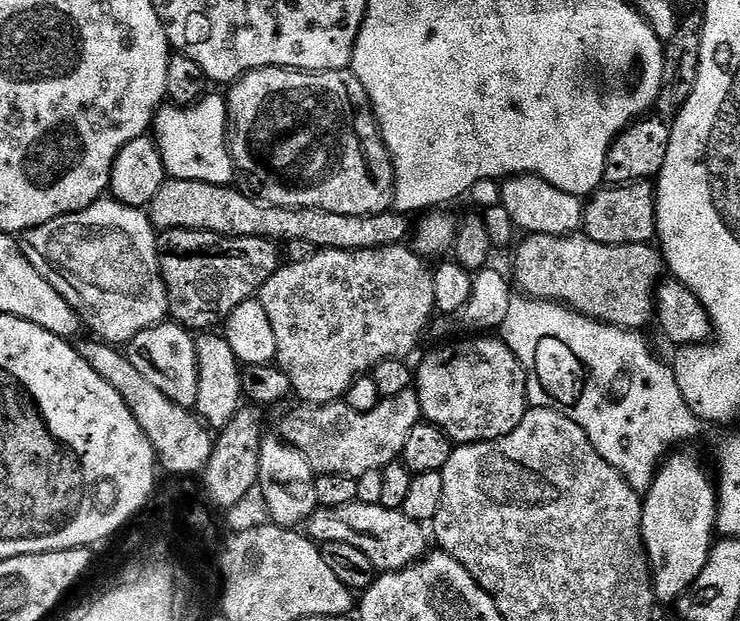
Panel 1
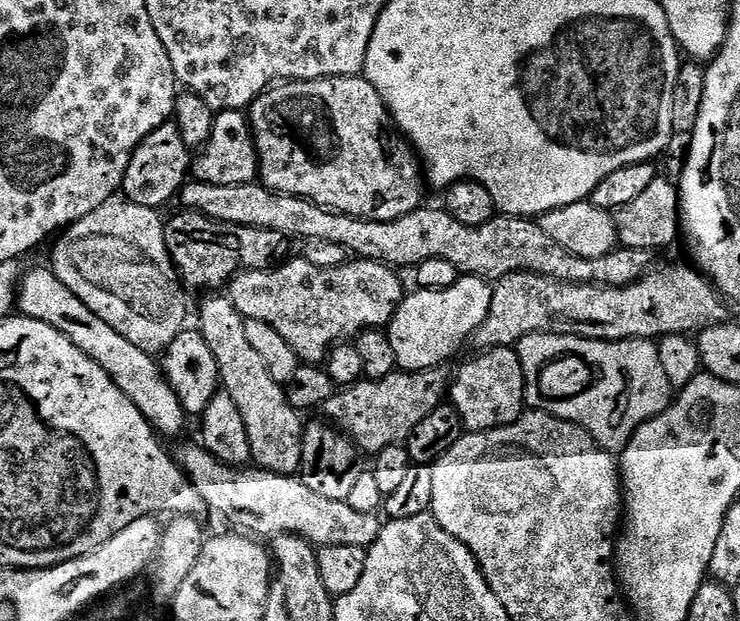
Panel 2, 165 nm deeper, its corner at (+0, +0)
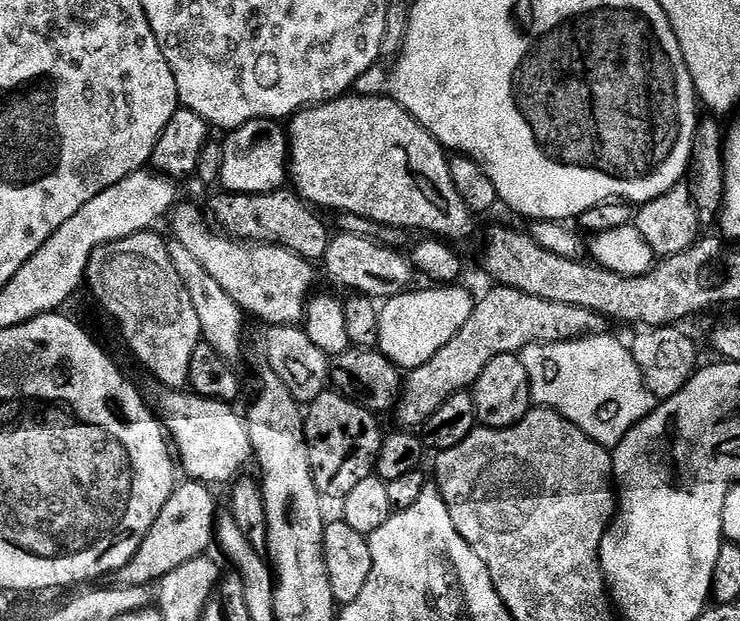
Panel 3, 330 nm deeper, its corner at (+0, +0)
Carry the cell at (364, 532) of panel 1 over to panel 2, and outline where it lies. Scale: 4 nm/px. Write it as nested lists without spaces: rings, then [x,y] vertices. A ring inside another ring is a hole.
[[[199,443],[186,445],[178,455],[178,463],[196,496],[200,495],[218,515],[237,524],[240,527],[237,529],[256,538],[300,536],[320,548],[358,546],[367,549],[376,541],[382,527],[377,513],[354,510],[347,500],[322,498],[322,494],[310,490],[299,475],[283,476],[259,466],[223,464]]]

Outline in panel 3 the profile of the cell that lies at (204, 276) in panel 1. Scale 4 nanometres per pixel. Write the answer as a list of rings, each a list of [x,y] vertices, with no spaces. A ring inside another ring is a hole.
[[[224,190],[221,193],[221,196],[216,196],[209,202],[207,211],[209,213],[212,211],[216,215],[217,222],[221,224],[219,227],[227,235],[241,242],[275,244],[276,247],[290,250],[295,256],[300,256],[309,262],[323,261],[333,233],[328,232],[327,222],[320,217],[323,215],[295,191],[229,192]]]

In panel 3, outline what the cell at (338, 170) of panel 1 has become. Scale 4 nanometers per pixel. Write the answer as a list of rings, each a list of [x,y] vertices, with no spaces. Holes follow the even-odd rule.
[[[345,94],[337,96],[336,99],[328,101],[327,104],[317,104],[311,108],[304,109],[302,112],[297,112],[295,116],[291,117],[286,128],[286,135],[290,149],[290,180],[291,183],[292,180],[296,183],[294,185],[295,191],[303,200],[307,200],[309,204],[320,210],[333,208],[336,214],[361,216],[364,220],[370,220],[373,224],[379,224],[386,228],[399,228],[401,230],[421,228],[424,234],[431,234],[436,238],[447,238],[449,241],[462,239],[471,230],[474,216],[462,202],[458,190],[454,190],[454,178],[450,178],[450,166],[448,165],[450,156],[444,145],[438,143],[391,95],[372,95]]]

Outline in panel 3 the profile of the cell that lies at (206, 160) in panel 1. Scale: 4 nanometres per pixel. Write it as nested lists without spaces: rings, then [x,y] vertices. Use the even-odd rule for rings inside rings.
[[[251,120],[227,133],[219,183],[229,192],[275,192],[283,189],[290,172],[290,149],[285,129],[275,120]]]

